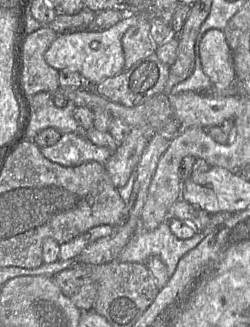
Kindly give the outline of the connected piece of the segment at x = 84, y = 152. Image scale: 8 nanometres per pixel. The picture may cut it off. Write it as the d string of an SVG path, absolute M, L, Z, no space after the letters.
M77 133L61 134L55 144L40 148L40 152L46 159L66 167L89 161L104 165L111 155L109 149L96 146L87 137Z

